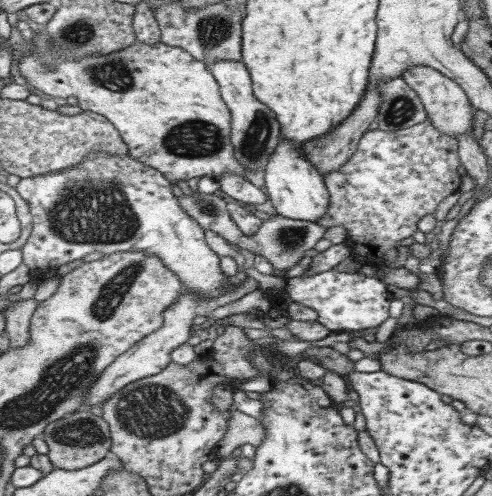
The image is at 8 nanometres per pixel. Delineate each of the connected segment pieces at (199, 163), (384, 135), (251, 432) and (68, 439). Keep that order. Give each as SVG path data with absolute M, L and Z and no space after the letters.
M34 32L34 40L24 41L25 56L18 64L20 74L35 89L54 98L77 98L83 111L104 116L120 133L129 147L130 156L155 168L172 184L206 175L218 181L223 174L248 175L234 156L232 140L228 138L231 113L221 98L219 85L210 70L183 49L158 44L136 42L123 50L105 56L67 59L57 56L57 48L44 32Z
M430 119L414 126L388 132L380 129L366 131L358 143L356 152L344 162L337 172L324 175L324 183L330 195L328 212L314 223L326 228L342 225L347 230L344 244L350 247L354 259L362 264L374 262L378 268L396 261L399 240L413 236L418 222L424 215L434 214L438 204L458 190L462 177L458 173L458 139L438 131Z
M232 407L232 418L228 420L228 432L222 440L218 441L214 456L221 459L230 457L230 454L243 444L252 444L260 446L262 440L266 438L266 431L262 423L253 416L248 416L240 410Z
M78 410L48 424L42 431L42 440L48 445L50 462L56 469L78 470L102 460L111 450L111 432L108 423L90 410Z

